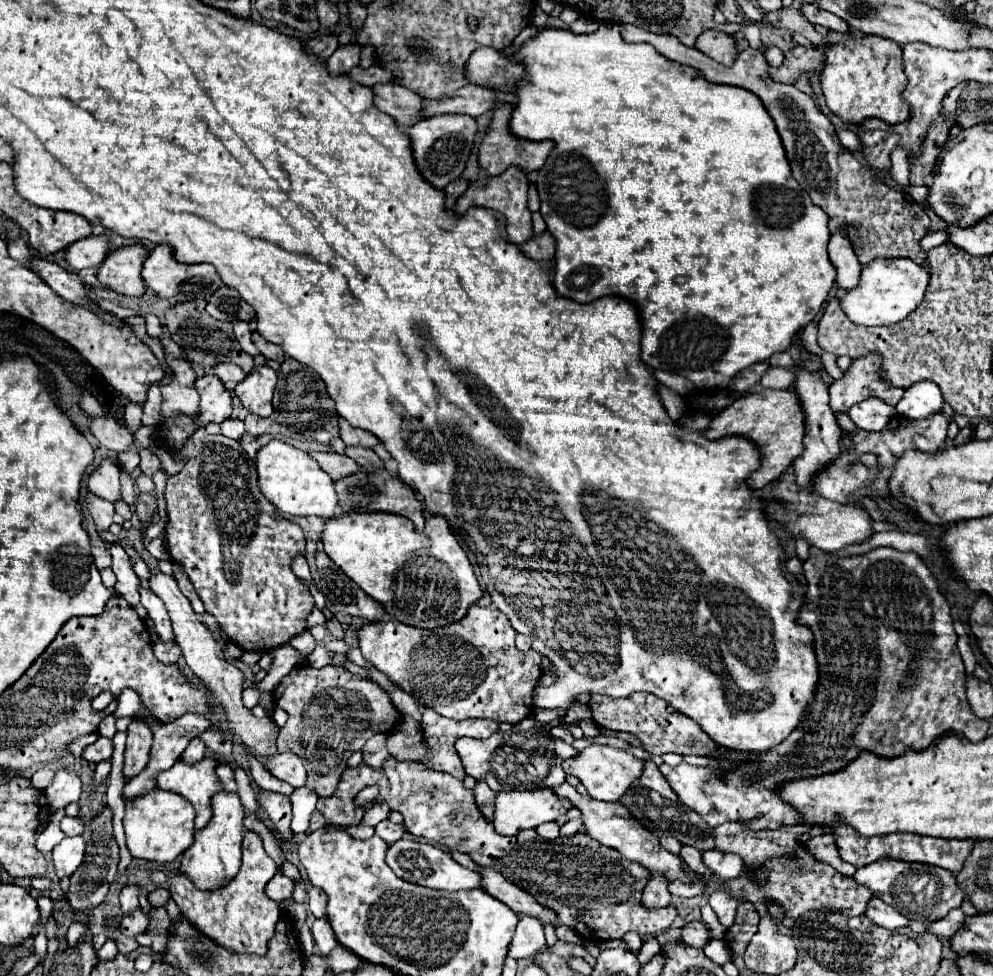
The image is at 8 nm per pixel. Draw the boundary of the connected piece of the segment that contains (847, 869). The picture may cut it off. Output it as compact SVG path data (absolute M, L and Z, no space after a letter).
M824 832L824 834L820 834L820 836L810 838L810 840L806 842L806 846L808 846L808 850L812 852L812 856L814 856L816 860L828 862L828 864L834 866L840 874L852 876L852 874L856 872L856 868L854 868L850 862L846 862L846 860L840 858L832 832Z

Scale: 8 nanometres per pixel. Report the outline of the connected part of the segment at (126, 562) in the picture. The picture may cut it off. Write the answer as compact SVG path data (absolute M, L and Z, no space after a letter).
M112 546L110 548L110 554L112 554L112 570L118 578L116 582L116 592L130 604L130 606L136 606L138 600L140 600L140 592L138 592L138 586L140 586L140 578L136 576L134 568L132 568L132 562L130 562L130 556L126 554L126 550L122 546Z

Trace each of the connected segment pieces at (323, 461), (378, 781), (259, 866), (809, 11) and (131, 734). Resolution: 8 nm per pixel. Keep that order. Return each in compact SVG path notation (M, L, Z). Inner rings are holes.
M310 452L310 456L322 466L322 470L326 470L334 480L342 480L346 476L352 476L356 472L360 472L360 464L348 456L336 454L336 452Z
M388 758L386 766L378 772L366 764L354 770L346 770L340 778L338 790L326 800L318 800L318 810L326 822L336 826L360 824L364 808L354 806L354 796L364 788L376 784L380 794L376 802L388 804L392 810L404 816L406 830L414 836L438 842L444 848L468 854L476 864L500 872L506 880L530 892L538 902L550 906L558 914L558 924L576 930L590 942L604 942L622 938L626 932L638 932L652 936L662 930L662 916L646 912L640 906L642 890L650 878L650 872L638 862L626 862L614 848L602 846L588 834L560 836L554 842L546 842L534 828L520 830L516 836L500 836L494 824L482 816L476 806L472 790L462 780L426 768L422 762L398 762Z
M246 830L244 842L242 842L242 866L238 874L226 884L220 886L218 890L200 890L196 884L182 872L170 874L168 876L168 890L172 898L176 900L180 912L194 924L202 934L208 938L214 938L222 946L234 952L250 952L264 956L266 954L266 944L274 936L276 922L280 918L280 906L270 900L264 892L266 884L274 878L278 866L276 862L266 854L262 838Z
M806 4L806 10L802 10L802 12L806 14L806 18L810 18L812 24L820 24L820 26L824 26L828 30L850 34L850 26L842 18L838 18L838 16L826 12L826 10L818 10L814 4Z
M132 718L126 734L128 742L124 752L124 776L134 778L146 766L146 758L152 746L152 730L144 720Z

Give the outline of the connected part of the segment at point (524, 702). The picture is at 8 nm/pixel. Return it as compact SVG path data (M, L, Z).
M470 606L470 610L460 622L444 626L442 630L422 630L422 628L406 626L394 618L364 624L360 630L360 650L362 656L374 668L386 674L404 692L414 696L424 708L432 708L434 712L454 720L492 718L496 722L516 724L528 718L534 710L532 692L542 674L540 670L542 654L534 650L520 652L514 644L514 638L516 632L512 630L508 618L502 612L498 612L494 606L490 608Z

